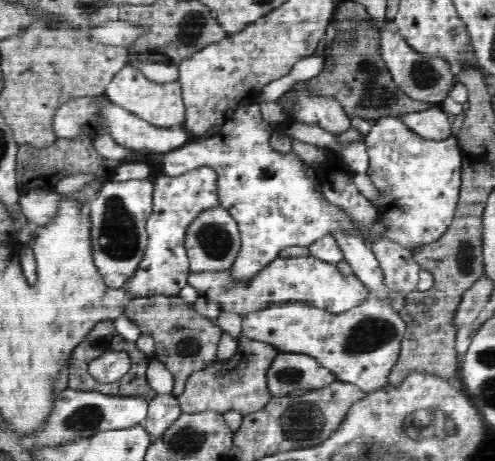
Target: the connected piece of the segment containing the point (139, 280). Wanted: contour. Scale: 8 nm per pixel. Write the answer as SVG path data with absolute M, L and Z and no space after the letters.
M199 166L176 177L157 176L152 182L152 213L146 221L147 249L138 270L124 284L123 290L133 297L155 294L177 296L188 286L191 271L184 238L189 226L201 213L221 206L217 180L218 173L213 166Z

